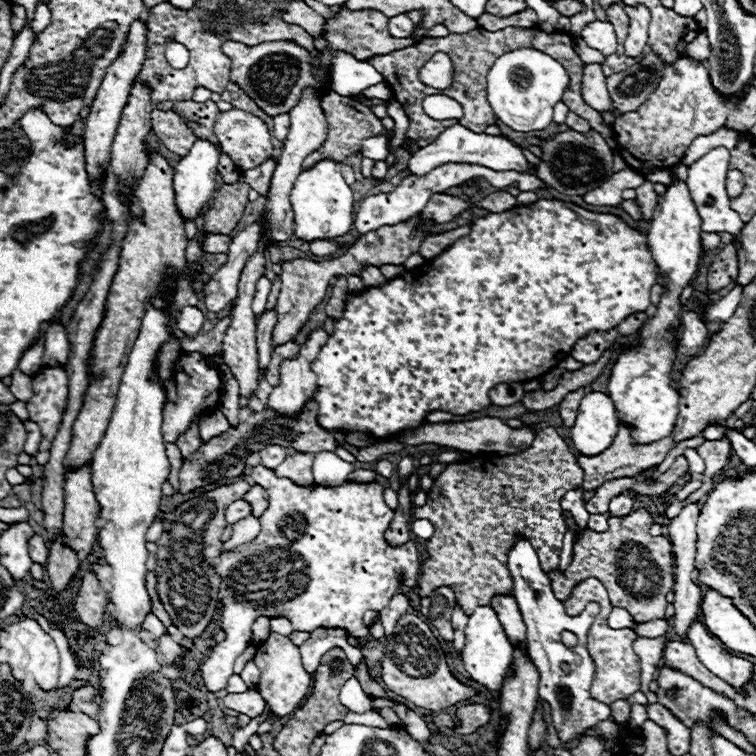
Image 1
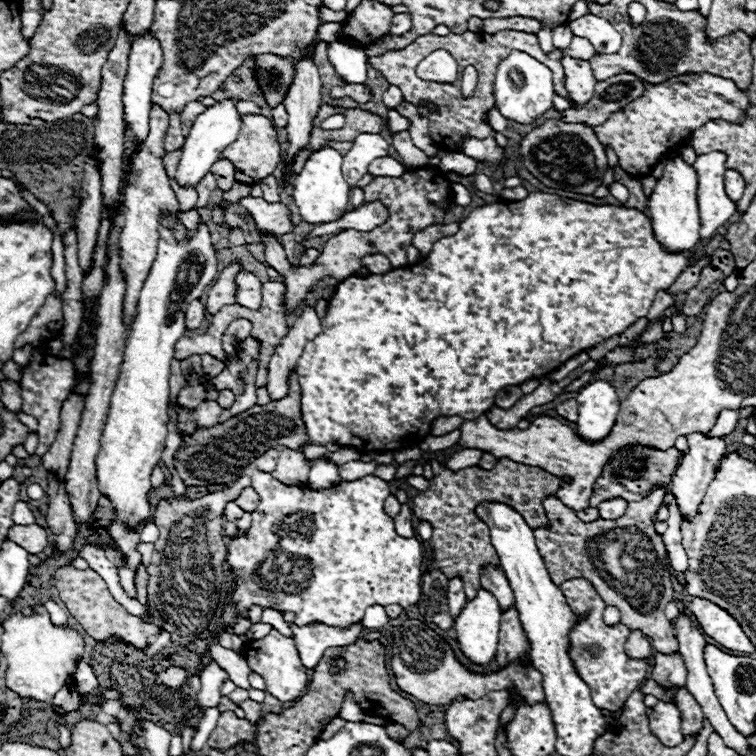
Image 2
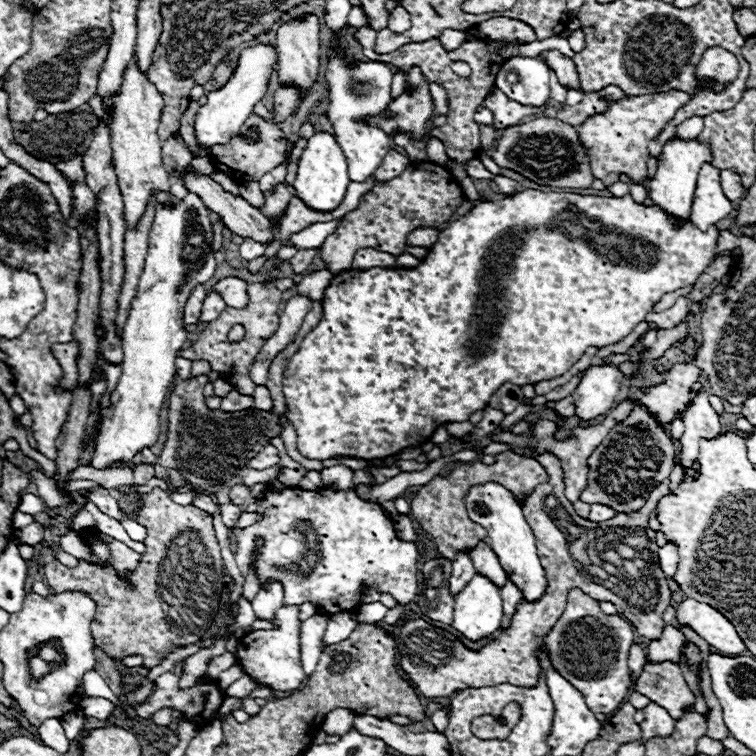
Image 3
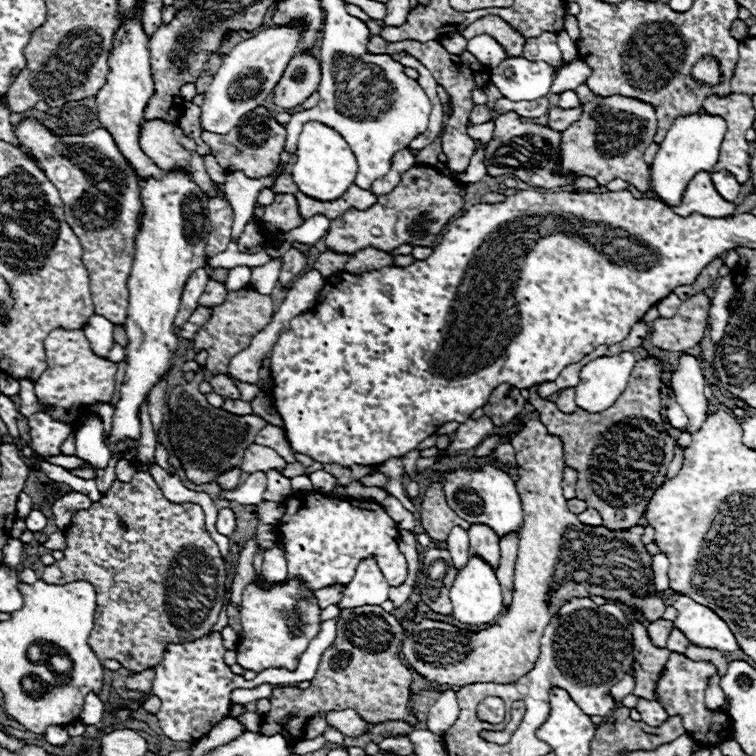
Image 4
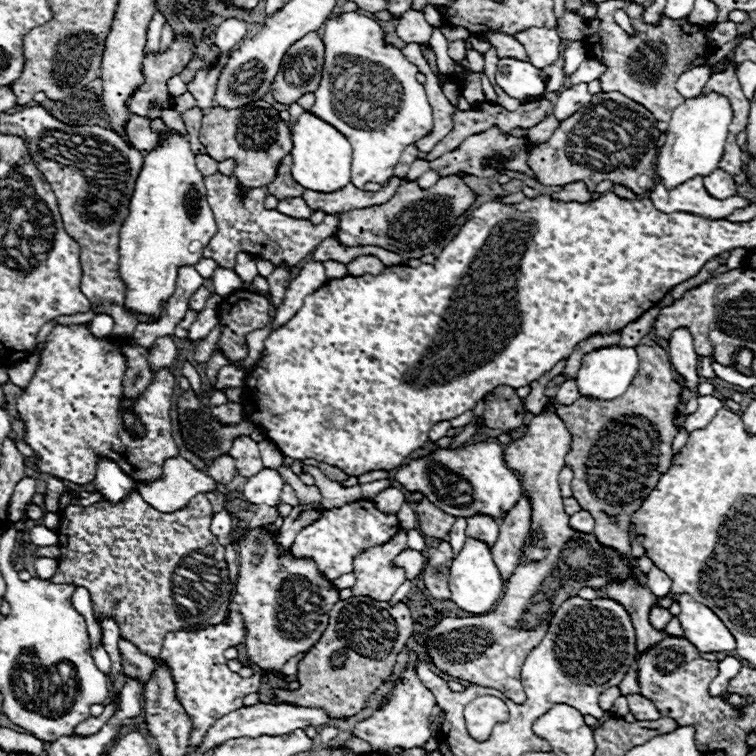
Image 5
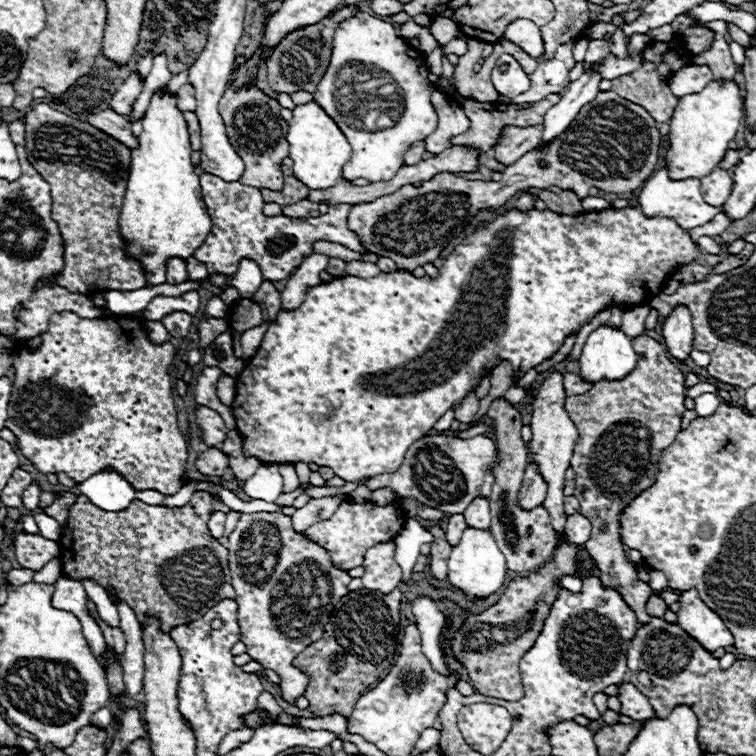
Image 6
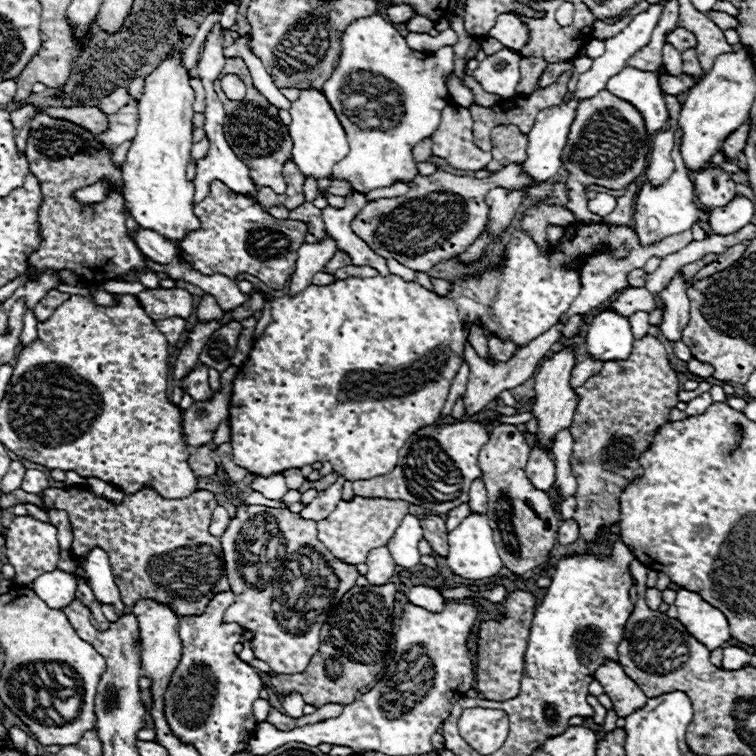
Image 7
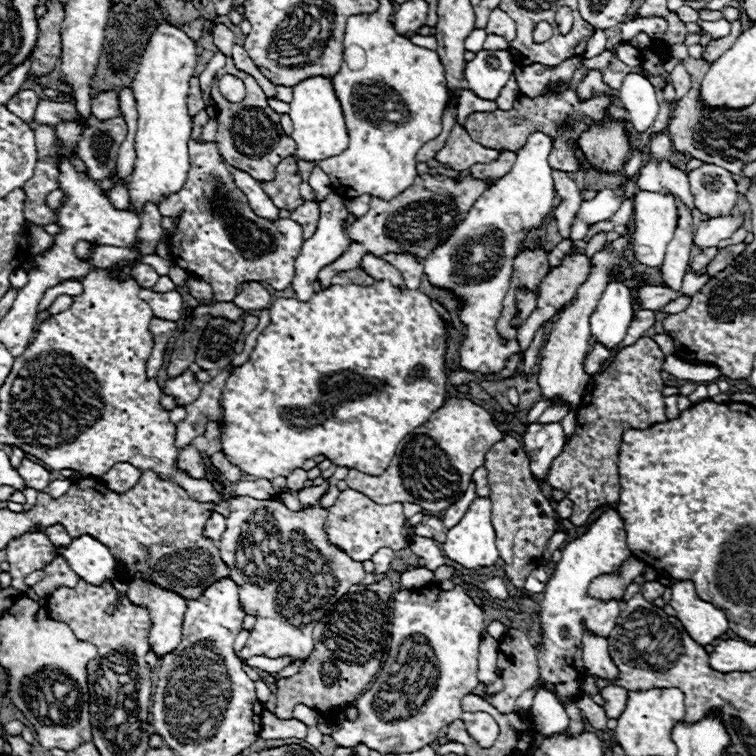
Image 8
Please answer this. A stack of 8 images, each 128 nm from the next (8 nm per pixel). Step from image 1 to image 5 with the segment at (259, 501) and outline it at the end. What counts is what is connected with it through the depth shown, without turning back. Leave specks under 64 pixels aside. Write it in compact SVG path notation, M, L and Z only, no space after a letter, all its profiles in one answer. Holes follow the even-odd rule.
M222 456L220 460L214 460L210 466L208 466L208 476L212 480L216 480L218 484L228 484L232 482L232 478L236 476L236 466L234 466L234 460L230 456Z

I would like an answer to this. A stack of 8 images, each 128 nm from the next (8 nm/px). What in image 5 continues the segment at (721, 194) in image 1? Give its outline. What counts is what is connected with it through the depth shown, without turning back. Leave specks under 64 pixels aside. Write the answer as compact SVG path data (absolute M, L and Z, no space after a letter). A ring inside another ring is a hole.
M690 178L674 190L666 190L662 184L658 184L654 190L650 190L648 198L660 212L690 212L704 218L724 218L734 210L750 204L742 196L732 196L728 200L712 198L706 192L702 178Z

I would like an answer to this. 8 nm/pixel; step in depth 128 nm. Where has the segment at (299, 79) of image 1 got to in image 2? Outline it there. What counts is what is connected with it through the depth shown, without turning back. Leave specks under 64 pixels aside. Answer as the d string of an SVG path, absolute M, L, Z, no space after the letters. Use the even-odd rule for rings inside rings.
M260 54L256 56L254 76L256 82L264 94L264 100L268 106L276 108L284 102L284 96L288 94L288 88L294 80L294 62L276 54Z

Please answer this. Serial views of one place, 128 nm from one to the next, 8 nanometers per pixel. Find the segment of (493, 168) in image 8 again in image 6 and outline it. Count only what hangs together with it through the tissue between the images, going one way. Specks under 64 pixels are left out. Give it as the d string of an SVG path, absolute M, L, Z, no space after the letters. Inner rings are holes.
M528 126L528 128L506 128L496 144L496 160L510 166L528 154L532 148L540 144L544 126Z

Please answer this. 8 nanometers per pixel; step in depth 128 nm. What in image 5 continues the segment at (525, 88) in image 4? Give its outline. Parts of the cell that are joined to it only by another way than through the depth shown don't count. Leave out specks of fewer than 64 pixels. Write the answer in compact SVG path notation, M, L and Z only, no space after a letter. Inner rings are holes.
M581 40L570 42L566 48L564 48L564 74L572 74L580 62L586 60L586 48L582 44ZM500 58L496 84L508 96L522 102L538 100L546 90L546 82L540 78L540 68L534 68L530 66L530 62L522 62L516 58Z

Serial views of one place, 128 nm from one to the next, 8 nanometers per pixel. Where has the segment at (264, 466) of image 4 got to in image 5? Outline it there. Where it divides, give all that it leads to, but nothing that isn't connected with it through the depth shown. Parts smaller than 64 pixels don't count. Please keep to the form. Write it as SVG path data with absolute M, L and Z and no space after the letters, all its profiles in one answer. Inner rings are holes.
M240 438L234 440L232 444L232 452L230 456L236 462L236 470L242 476L254 476L256 472L263 469L263 464L258 449L258 442L254 442L252 438Z

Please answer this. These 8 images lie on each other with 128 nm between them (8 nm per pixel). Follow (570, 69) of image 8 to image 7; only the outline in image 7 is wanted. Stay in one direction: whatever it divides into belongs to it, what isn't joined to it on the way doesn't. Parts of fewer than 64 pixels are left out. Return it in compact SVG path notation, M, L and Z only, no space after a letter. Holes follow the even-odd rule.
M520 56L520 74L522 74L522 80L518 84L518 94L522 94L522 96L532 94L538 78L544 72L544 68L546 68L546 62L544 60L536 60L532 56L530 58Z

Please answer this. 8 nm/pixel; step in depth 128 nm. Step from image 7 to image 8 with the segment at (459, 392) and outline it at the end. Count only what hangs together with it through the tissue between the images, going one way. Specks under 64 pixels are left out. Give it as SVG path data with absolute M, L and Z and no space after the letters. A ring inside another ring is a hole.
M542 132L528 136L526 144L518 150L512 172L492 184L492 188L476 200L460 226L456 226L456 232L424 260L424 272L434 286L452 288L466 300L464 310L460 310L460 320L468 326L466 338L460 346L460 366L464 370L492 374L502 370L504 362L518 352L516 340L502 344L496 332L496 320L502 312L504 294L508 292L518 246L524 242L524 236L532 228L538 228L542 218L552 210L554 180L548 164L552 144L554 140Z

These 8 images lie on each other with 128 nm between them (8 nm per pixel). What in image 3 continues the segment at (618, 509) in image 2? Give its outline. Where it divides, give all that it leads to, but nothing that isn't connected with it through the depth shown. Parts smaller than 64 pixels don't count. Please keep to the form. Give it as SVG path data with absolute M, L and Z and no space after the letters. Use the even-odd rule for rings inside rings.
M592 504L590 506L590 516L588 520L596 520L596 522L604 522L604 520L610 520L614 518L616 512L612 508L608 508L606 504Z

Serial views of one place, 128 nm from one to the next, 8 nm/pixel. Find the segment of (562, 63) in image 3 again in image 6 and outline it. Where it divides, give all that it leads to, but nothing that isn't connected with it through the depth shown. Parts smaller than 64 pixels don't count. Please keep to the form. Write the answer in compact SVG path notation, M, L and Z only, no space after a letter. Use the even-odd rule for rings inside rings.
M514 20L504 32L504 40L512 40L514 44L520 44L520 48L524 48L524 52L528 52L532 58L542 60L540 56L544 52L544 40L540 28L534 22Z

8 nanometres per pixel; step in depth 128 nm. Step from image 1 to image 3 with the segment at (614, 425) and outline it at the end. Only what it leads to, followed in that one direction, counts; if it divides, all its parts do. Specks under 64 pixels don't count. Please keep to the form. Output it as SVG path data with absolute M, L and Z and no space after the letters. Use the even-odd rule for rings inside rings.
M590 366L574 390L576 416L582 420L596 420L606 416L614 404L618 390L624 382L624 374L612 366Z

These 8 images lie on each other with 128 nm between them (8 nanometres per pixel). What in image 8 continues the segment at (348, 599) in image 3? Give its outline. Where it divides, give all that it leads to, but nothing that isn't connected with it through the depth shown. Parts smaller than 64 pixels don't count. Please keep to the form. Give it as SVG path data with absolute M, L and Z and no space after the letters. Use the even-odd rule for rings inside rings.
M344 490L340 492L334 506L328 510L326 532L328 532L330 544L344 550L352 560L364 562L364 560L370 560L378 548L384 548L384 546L392 550L406 548L408 540L406 540L404 522L406 522L406 516L402 512L400 502L376 504L356 490Z

